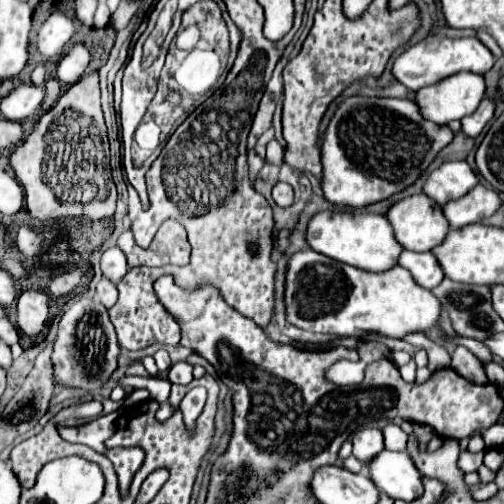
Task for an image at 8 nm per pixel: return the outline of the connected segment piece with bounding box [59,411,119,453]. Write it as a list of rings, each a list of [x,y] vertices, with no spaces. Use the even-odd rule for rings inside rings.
[[[115,411],[109,415],[101,415],[99,419],[79,425],[79,427],[59,427],[59,435],[69,443],[81,443],[95,449],[97,453],[105,453],[103,443],[109,439],[109,435],[115,433],[117,417],[119,413]]]

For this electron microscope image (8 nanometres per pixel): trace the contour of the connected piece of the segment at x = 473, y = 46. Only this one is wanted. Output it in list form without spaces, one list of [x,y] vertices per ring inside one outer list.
[[[437,33],[437,35],[429,35],[429,37],[421,39],[413,47],[405,49],[395,59],[391,73],[393,73],[393,77],[401,85],[405,85],[411,91],[417,91],[421,87],[439,83],[441,79],[445,79],[449,75],[455,75],[455,73],[461,73],[461,71],[483,75],[483,73],[487,73],[493,67],[493,63],[495,63],[493,53],[479,39],[469,39],[469,37],[453,39],[453,37],[447,37],[447,35]]]

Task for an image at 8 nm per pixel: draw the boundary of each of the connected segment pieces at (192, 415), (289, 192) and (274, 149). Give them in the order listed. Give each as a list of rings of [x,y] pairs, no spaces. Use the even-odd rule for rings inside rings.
[[[194,387],[186,394],[180,404],[180,409],[184,416],[184,422],[187,425],[187,429],[191,432],[195,428],[196,419],[201,414],[206,399],[206,389],[203,387]]]
[[[277,183],[272,189],[272,198],[277,205],[292,205],[294,191],[287,183]]]
[[[275,139],[271,140],[267,145],[266,162],[278,167],[281,167],[284,163],[284,150]]]

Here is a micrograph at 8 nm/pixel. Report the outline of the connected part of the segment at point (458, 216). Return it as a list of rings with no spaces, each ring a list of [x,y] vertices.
[[[475,185],[463,197],[451,199],[441,205],[443,215],[451,227],[465,227],[469,223],[479,223],[483,221],[483,217],[491,217],[499,207],[501,207],[499,195],[483,185]]]

